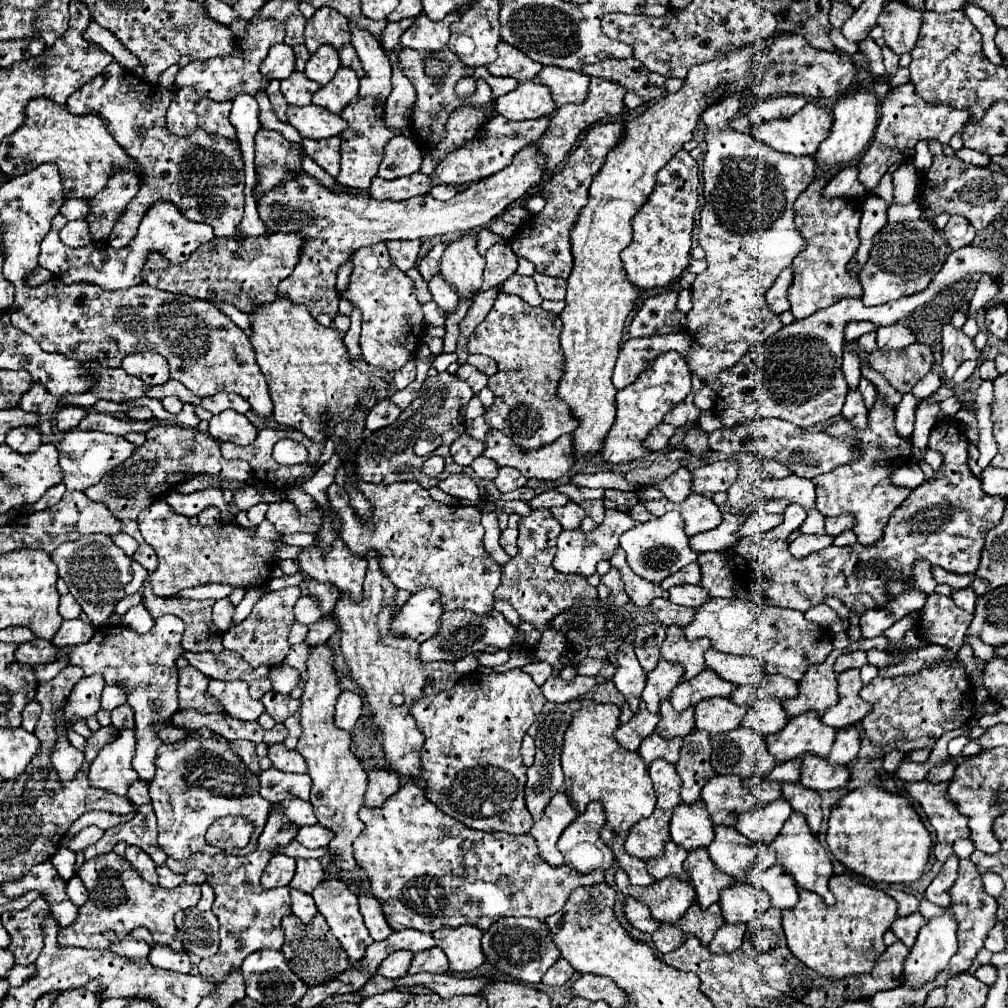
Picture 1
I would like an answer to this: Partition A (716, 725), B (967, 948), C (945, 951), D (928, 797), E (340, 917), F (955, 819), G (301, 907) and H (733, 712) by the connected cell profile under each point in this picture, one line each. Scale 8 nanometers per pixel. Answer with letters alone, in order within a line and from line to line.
A H
B
C
D F
E
G

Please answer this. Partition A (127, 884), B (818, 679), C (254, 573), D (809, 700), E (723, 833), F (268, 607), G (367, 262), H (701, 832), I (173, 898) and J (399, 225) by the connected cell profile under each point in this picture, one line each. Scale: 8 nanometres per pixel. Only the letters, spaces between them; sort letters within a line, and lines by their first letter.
A I
B D
C
E
F
G
H
J

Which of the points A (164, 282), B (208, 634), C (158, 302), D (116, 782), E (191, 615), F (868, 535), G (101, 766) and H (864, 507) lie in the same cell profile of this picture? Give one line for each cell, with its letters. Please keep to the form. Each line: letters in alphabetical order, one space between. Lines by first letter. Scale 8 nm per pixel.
A
B E
C
D G
F H

